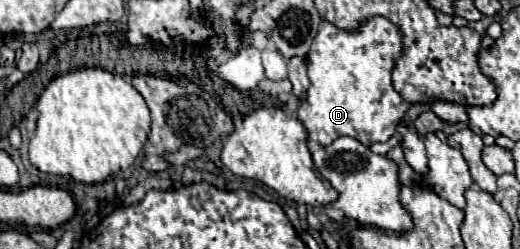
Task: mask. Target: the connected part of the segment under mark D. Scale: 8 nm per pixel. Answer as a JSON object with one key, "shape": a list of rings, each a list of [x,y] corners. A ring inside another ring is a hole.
{"shape":[[[382,16],[368,20],[364,28],[356,32],[342,32],[340,28],[324,20],[306,56],[308,78],[312,84],[306,92],[306,98],[298,106],[298,120],[306,126],[310,140],[328,146],[340,136],[352,136],[360,140],[364,146],[370,146],[374,142],[386,142],[390,136],[394,136],[396,122],[404,118],[406,108],[410,106],[406,100],[402,100],[402,96],[398,96],[390,78],[396,58],[400,56],[400,50],[402,50],[402,34],[398,32],[398,26],[394,26],[390,20]]]}

